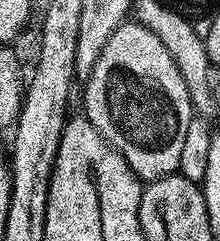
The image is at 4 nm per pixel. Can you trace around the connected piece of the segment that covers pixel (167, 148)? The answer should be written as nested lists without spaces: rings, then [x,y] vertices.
[[[124,22],[105,42],[93,70],[86,77],[87,89],[83,92],[82,111],[97,126],[97,130],[125,157],[127,165],[135,171],[140,181],[159,180],[172,175],[181,162],[181,149],[189,122],[193,115],[187,81],[184,80],[177,62],[165,50],[165,42],[138,22]]]

